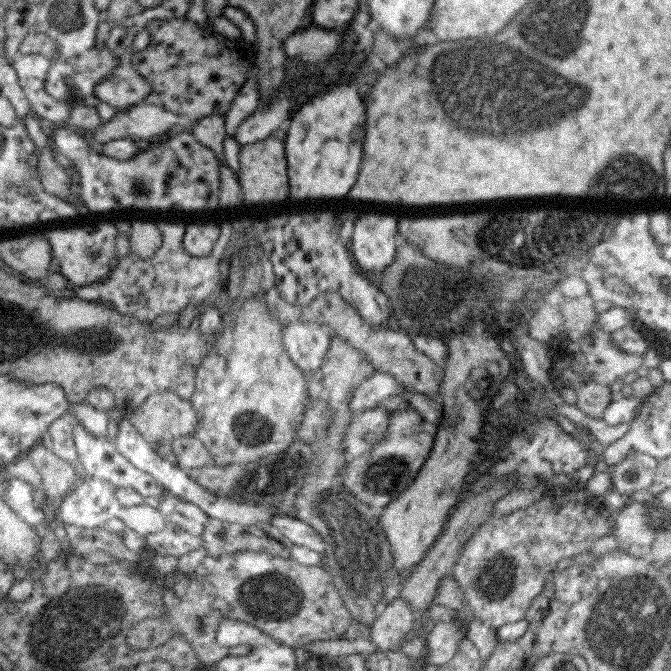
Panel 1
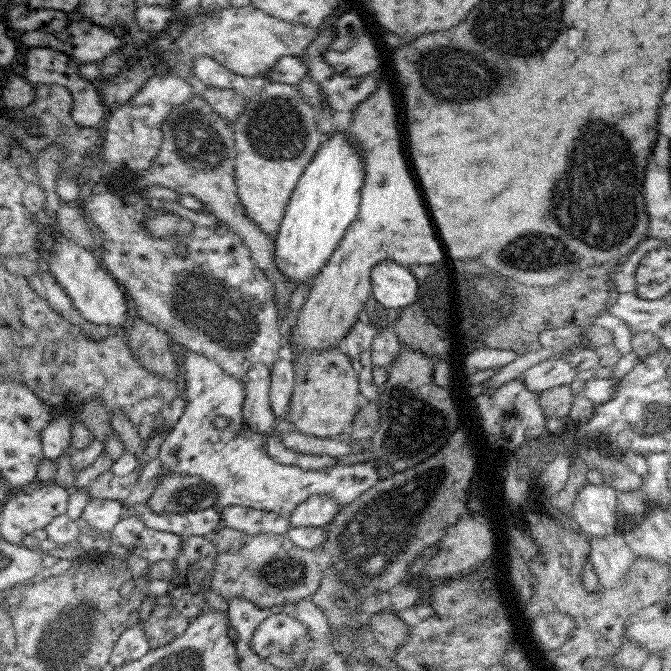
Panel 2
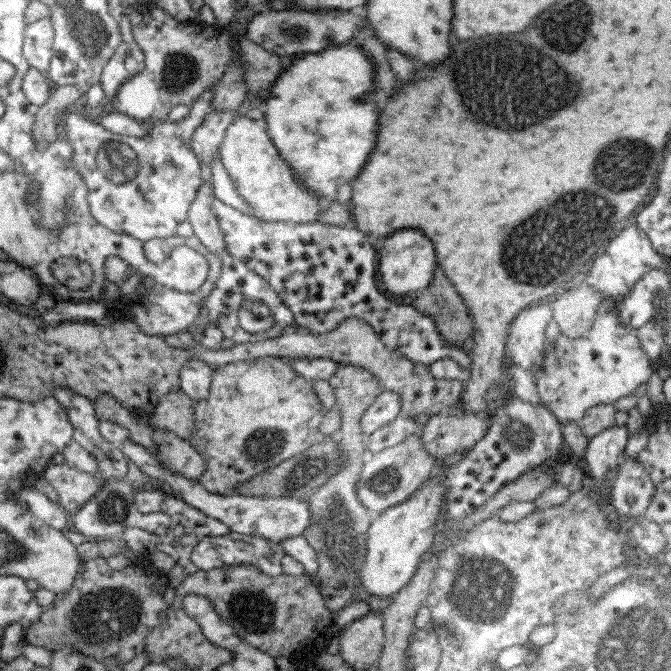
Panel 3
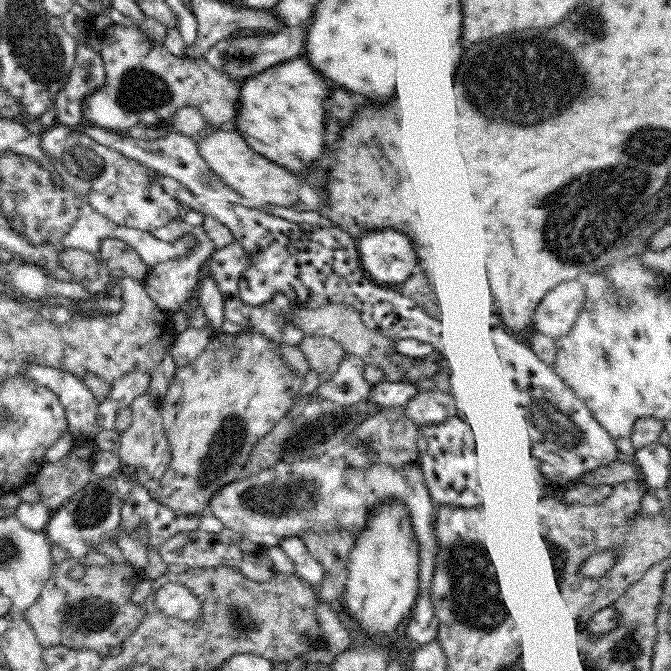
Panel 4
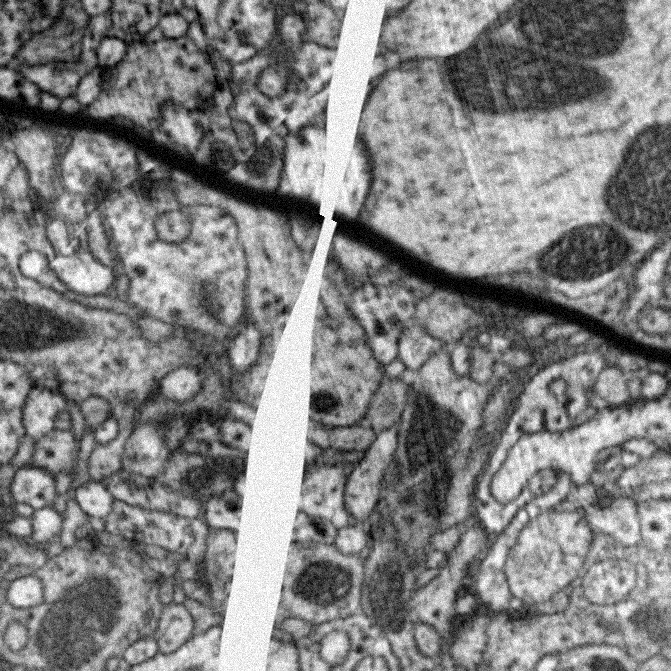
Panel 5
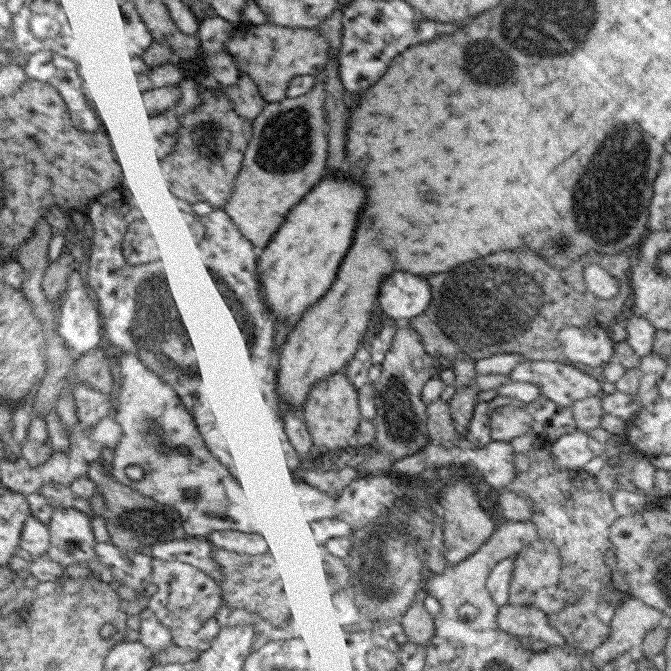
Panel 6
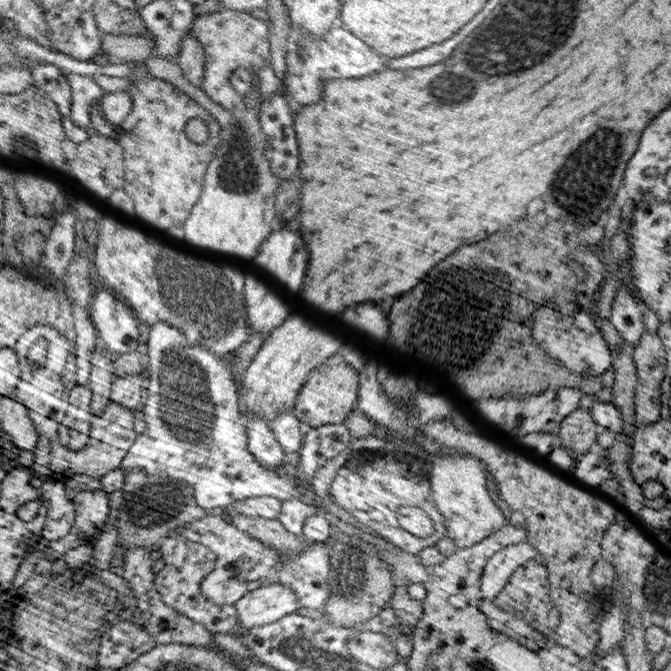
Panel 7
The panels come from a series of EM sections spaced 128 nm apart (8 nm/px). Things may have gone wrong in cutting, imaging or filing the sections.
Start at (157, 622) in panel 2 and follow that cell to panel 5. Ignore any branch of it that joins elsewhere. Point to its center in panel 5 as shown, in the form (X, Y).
(176, 627)

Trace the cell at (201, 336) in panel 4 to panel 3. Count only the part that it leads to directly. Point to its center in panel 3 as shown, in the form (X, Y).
(195, 379)

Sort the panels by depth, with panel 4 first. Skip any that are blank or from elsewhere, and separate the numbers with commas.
4, 3, 1, 5, 2, 6, 7

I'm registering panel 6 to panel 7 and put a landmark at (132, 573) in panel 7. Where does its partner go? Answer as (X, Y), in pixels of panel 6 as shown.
(123, 594)

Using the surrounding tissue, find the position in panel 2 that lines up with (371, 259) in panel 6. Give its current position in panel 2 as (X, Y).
(356, 254)

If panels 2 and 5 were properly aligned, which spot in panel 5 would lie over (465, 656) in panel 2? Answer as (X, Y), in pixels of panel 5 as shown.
(478, 641)

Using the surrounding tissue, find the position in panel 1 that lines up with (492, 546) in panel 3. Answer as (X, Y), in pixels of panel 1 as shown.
(498, 529)

